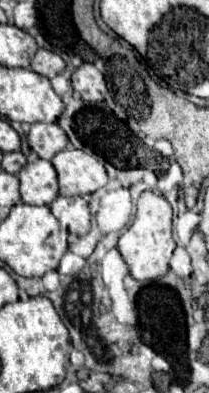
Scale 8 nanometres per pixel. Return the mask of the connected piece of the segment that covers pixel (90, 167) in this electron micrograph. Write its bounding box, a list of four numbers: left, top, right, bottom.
[51,147,109,197]

